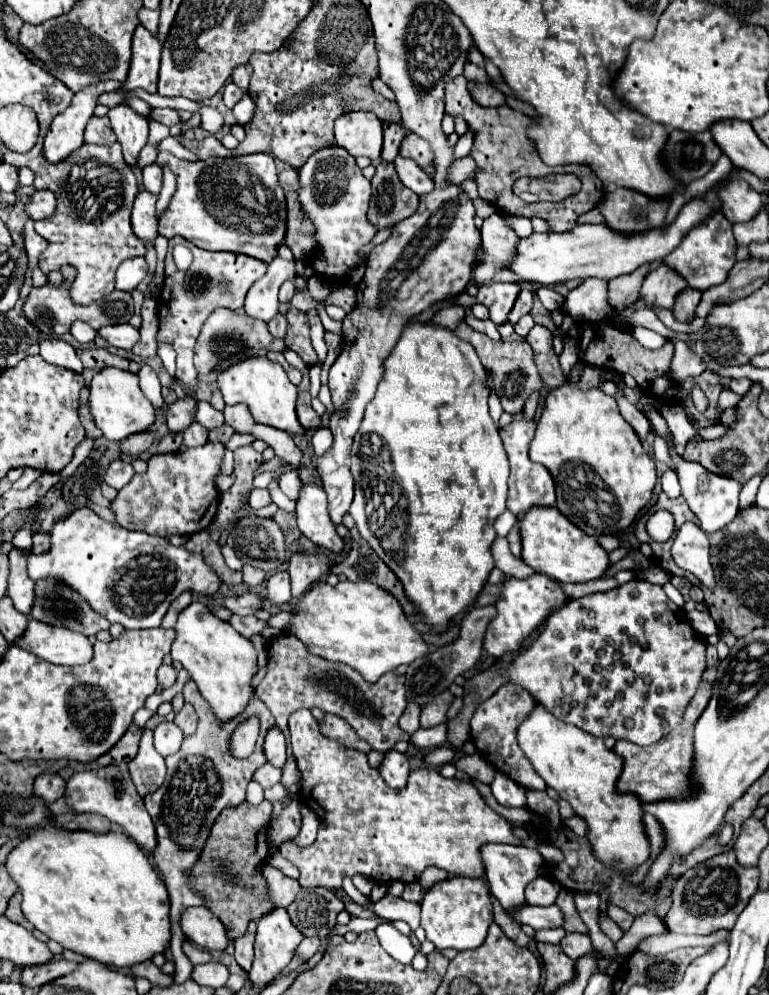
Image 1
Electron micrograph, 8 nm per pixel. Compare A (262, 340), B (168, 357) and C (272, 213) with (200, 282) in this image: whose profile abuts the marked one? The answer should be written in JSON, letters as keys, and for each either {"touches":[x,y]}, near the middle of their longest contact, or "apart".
{"A":{"touches":[200,331]},"B":{"touches":[175,353]},"C":{"touches":[252,256]}}

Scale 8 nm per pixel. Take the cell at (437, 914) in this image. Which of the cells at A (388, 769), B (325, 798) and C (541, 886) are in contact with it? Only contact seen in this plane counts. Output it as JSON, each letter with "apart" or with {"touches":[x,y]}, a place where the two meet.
{"A":"apart","B":{"touches":[466,876]},"C":"apart"}

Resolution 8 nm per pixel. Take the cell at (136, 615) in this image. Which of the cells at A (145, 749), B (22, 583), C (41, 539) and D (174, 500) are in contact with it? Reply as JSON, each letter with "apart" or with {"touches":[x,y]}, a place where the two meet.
{"A":"apart","B":{"touches":[28,571]},"C":{"touches":[46,549]},"D":{"touches":[139,530]}}

